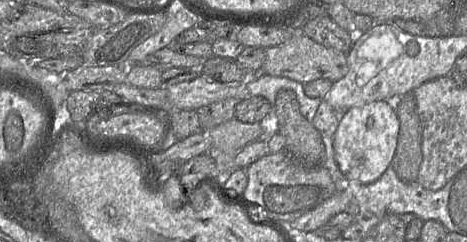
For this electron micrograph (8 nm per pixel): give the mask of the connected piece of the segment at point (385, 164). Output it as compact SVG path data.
M387 100L352 107L340 115L333 147L336 163L350 180L370 184L378 180L390 166L397 147L400 122L394 105Z

